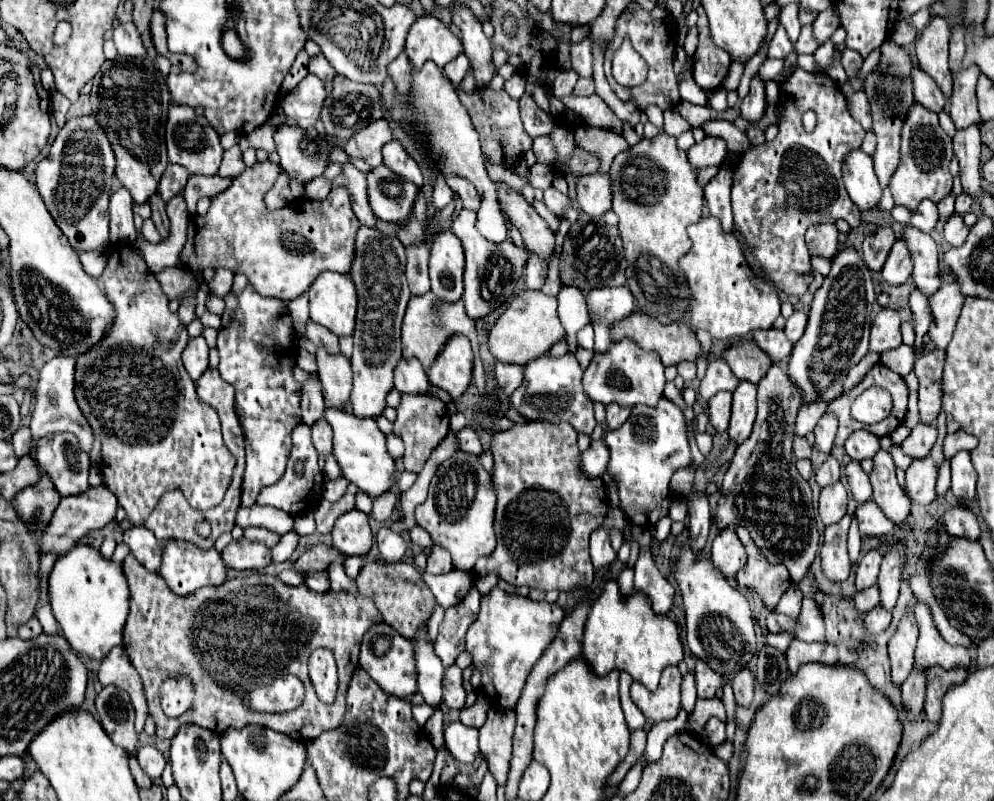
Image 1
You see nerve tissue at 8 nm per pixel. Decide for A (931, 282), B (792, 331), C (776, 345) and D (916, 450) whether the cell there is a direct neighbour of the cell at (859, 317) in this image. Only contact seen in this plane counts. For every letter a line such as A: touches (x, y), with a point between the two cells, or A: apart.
A: apart
B: touches (804, 329)
C: touches (790, 353)
D: apart

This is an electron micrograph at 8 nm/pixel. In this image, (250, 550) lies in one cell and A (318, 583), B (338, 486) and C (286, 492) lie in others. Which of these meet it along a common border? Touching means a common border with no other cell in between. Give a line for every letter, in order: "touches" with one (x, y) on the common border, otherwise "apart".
A: apart
B: apart
C: apart

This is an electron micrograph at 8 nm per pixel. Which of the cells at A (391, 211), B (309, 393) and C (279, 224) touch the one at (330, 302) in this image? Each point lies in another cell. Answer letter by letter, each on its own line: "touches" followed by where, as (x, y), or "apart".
A: apart
B: apart
C: touches (324, 271)

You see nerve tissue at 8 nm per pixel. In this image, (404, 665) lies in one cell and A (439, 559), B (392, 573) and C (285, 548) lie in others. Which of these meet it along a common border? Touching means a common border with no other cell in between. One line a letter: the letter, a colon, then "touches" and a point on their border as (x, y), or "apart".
A: apart
B: touches (395, 630)
C: apart

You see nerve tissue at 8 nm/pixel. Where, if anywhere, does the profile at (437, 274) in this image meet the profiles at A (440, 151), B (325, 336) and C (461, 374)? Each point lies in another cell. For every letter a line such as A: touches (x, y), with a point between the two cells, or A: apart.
A: apart
B: apart
C: apart

